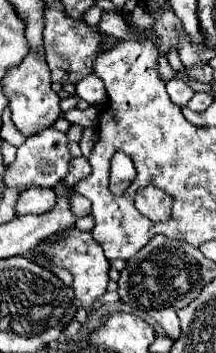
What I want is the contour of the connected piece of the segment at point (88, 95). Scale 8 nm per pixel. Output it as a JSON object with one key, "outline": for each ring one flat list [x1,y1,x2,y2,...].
{"outline":[[89,74,85,76,79,84,77,84,77,96,81,96,87,104,91,106,97,106,97,104,103,104,107,100,107,94,105,94,105,84,95,76,95,74]]}

